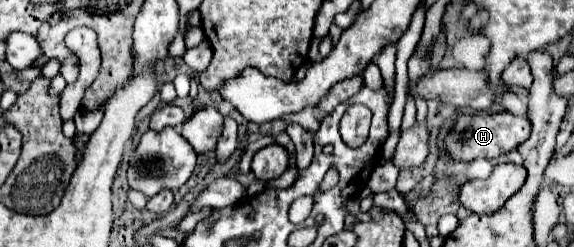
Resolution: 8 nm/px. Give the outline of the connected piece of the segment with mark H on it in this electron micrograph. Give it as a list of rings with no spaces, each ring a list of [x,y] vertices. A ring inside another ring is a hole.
[[[499,112],[491,116],[457,116],[455,128],[447,134],[445,144],[447,144],[447,154],[453,160],[461,162],[471,162],[475,158],[499,158],[501,154],[517,148],[523,140],[527,140],[531,134],[531,122],[523,116],[513,116],[509,112]]]

